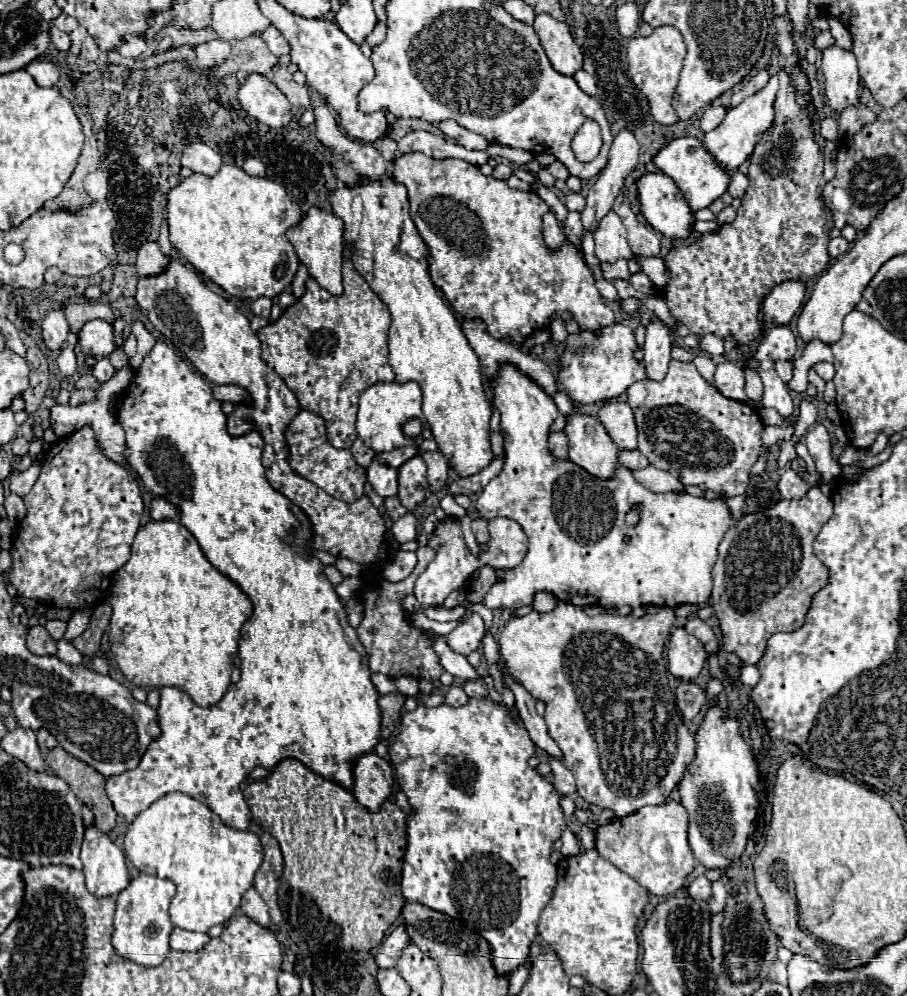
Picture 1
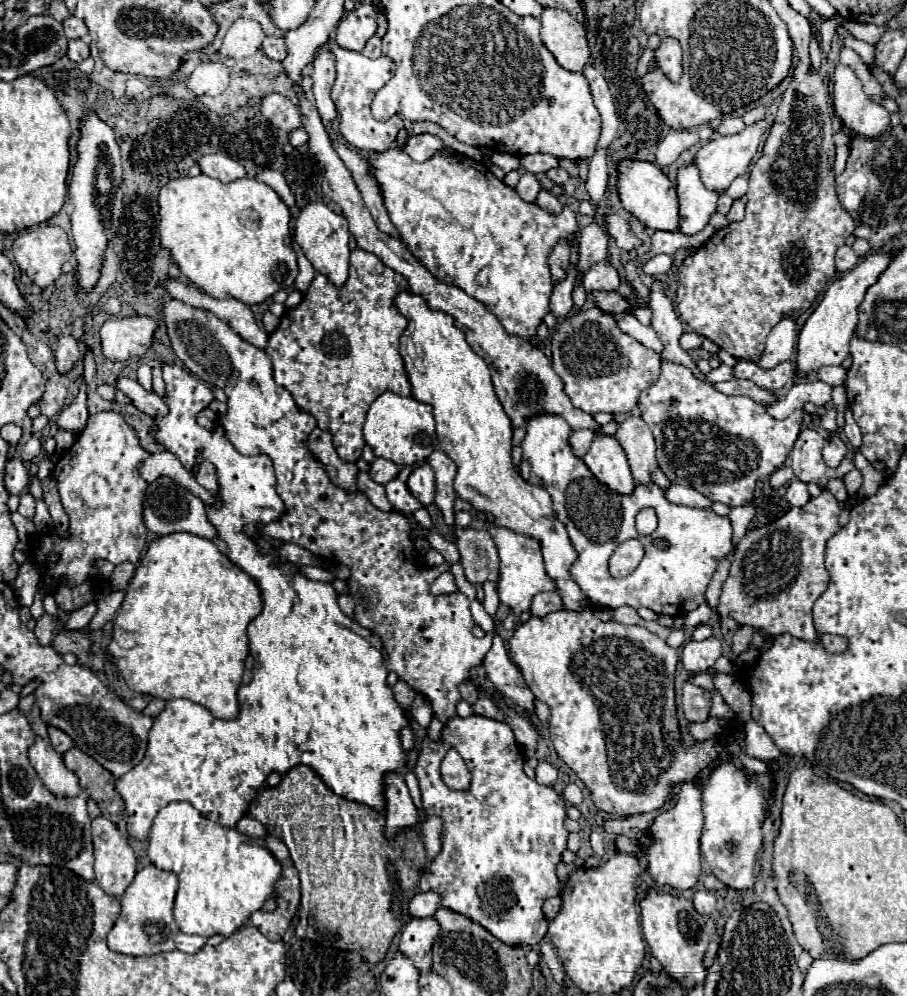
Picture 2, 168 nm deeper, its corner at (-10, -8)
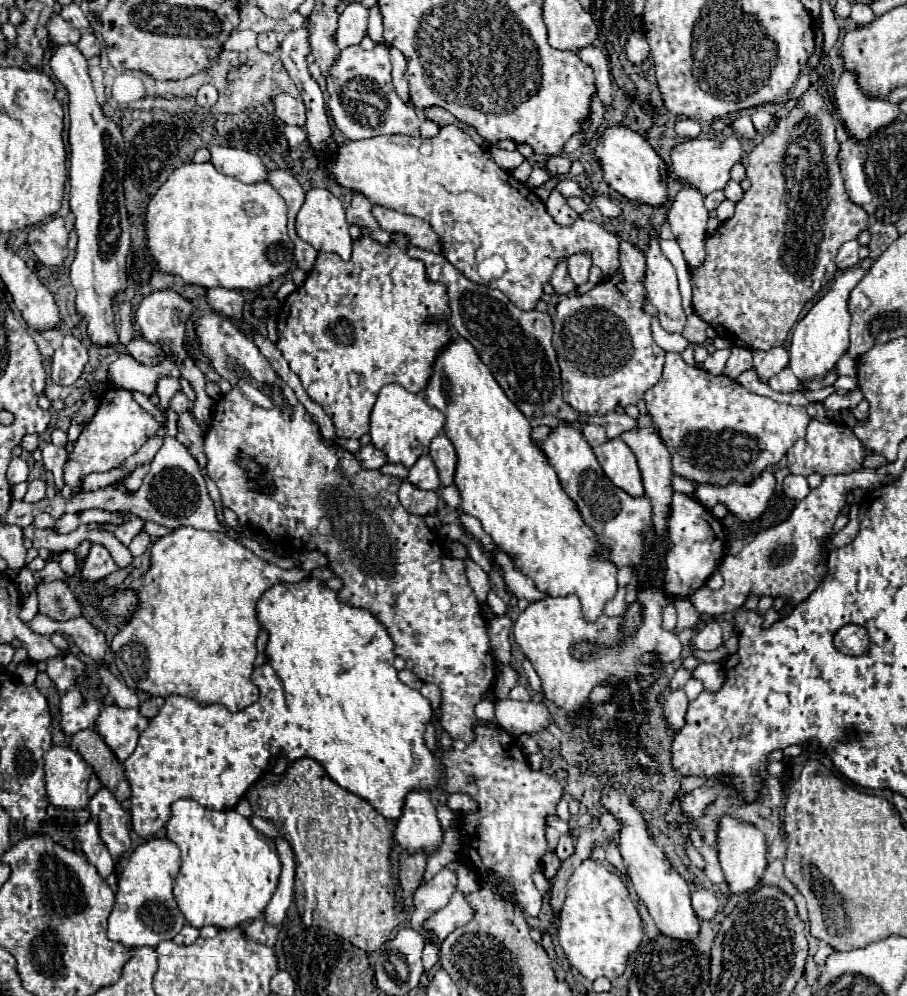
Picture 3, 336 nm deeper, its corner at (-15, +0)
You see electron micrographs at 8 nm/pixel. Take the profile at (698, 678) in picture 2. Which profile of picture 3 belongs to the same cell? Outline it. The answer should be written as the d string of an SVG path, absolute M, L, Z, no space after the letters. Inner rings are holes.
M679 668L677 672L675 672L675 676L673 676L673 680L671 680L671 688L665 692L665 694L669 694L671 690L677 690L677 688L681 688L689 678L693 678L693 670L687 670L687 668Z

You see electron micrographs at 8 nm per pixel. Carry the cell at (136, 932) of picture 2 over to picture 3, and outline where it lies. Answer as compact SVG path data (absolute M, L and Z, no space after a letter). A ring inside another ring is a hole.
M167 838L149 840L133 850L131 858L127 860L119 876L115 906L109 916L109 928L107 928L109 940L121 942L129 948L137 946L155 948L161 940L173 940L181 932L181 928L185 926L185 918L179 912L171 892L179 868L181 868L179 848Z

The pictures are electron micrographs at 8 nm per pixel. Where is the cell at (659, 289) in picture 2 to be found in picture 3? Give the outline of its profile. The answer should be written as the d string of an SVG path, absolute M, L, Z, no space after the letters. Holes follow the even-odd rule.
M651 230L645 272L645 290L651 304L659 310L659 322L667 332L683 332L685 312L681 308L681 294L677 288L677 276L671 262L661 254L655 232Z

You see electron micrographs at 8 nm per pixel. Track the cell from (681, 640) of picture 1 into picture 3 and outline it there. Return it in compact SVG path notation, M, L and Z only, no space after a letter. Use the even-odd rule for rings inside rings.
M709 622L701 632L693 636L693 648L697 650L717 650L723 644L723 634L717 622Z

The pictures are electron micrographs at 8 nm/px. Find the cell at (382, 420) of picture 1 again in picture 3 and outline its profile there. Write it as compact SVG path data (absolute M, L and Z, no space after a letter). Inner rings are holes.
M387 384L373 406L371 412L371 440L373 446L383 450L387 454L389 462L403 464L411 468L421 456L429 454L429 444L435 436L443 432L445 426L445 416L429 406L421 394L407 392L401 384Z

